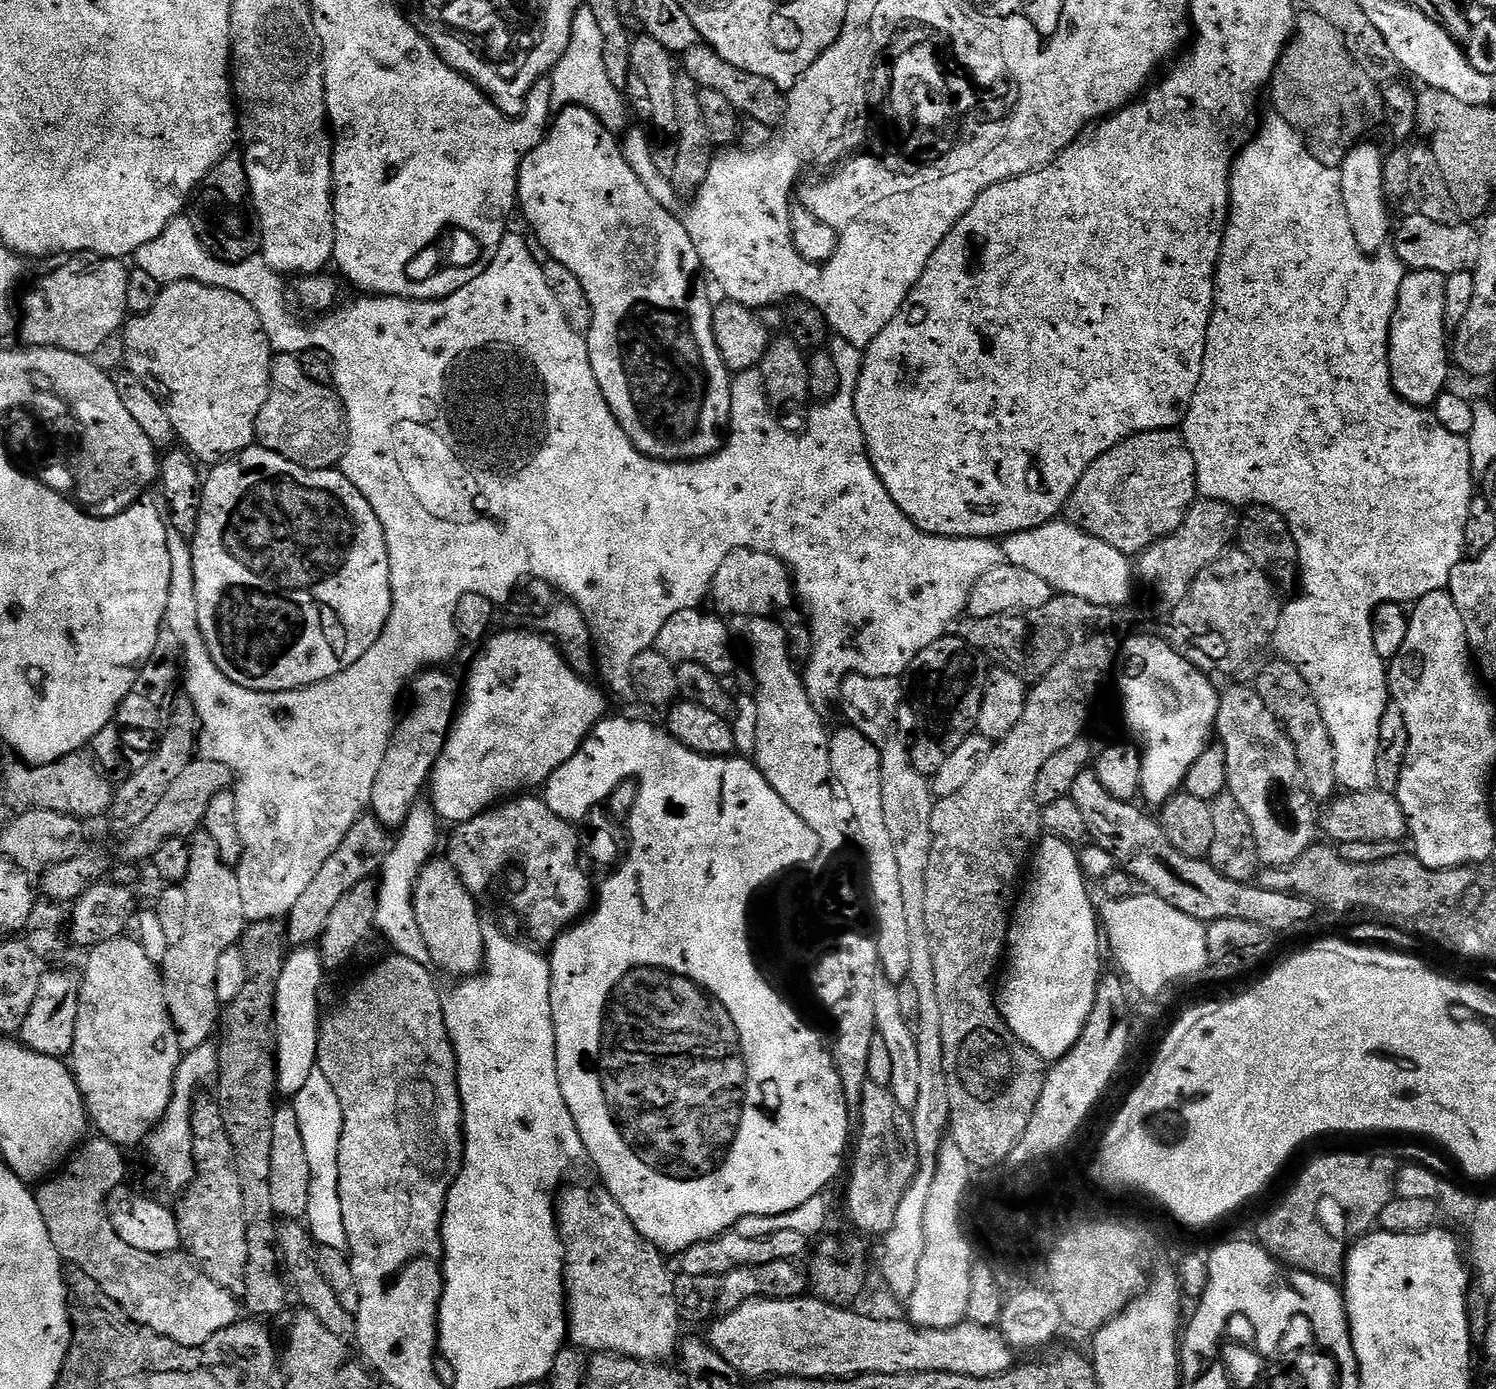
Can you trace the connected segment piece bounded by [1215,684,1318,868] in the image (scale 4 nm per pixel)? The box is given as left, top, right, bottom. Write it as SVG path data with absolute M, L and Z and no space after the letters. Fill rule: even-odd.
M1236 684L1220 692L1215 735L1226 750L1227 791L1238 798L1242 810L1246 810L1250 818L1250 826L1254 826L1254 842L1258 842L1261 865L1281 868L1294 862L1294 858L1302 858L1302 854L1306 854L1318 836L1318 808L1307 791L1299 790L1288 796L1288 816L1292 824L1283 824L1276 817L1272 788L1279 784L1292 784L1295 780L1297 783L1301 779L1300 763L1296 747L1284 733L1279 718L1270 714L1255 687L1243 688Z

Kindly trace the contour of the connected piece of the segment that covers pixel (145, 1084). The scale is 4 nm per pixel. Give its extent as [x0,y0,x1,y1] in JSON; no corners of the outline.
[70,938,182,1146]

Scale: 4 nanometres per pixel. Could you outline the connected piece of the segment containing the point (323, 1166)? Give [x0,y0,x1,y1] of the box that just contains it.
[294,1072,347,1249]

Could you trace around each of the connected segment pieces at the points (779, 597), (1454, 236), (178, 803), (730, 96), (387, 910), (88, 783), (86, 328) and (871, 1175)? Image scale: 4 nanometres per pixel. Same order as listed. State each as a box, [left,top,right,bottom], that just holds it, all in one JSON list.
[[710,548,794,617],[1390,214,1480,278],[120,758,234,862],[682,42,788,129],[376,822,428,964],[4,751,114,818],[18,254,129,358],[844,1084,920,1238]]

